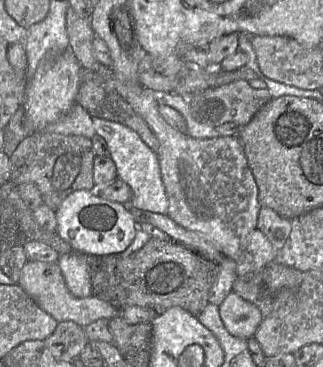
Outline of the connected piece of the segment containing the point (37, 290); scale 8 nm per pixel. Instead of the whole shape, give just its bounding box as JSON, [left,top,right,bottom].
[19,261,120,327]

